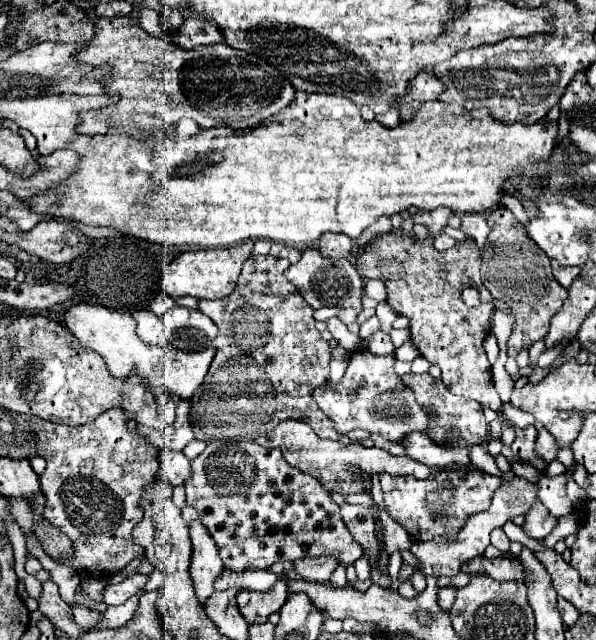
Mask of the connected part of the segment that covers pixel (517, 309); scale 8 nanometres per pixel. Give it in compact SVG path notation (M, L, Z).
M508 209L492 211L488 217L488 225L490 225L490 235L484 245L484 257L480 269L482 283L494 299L508 303L512 315L516 317L516 329L508 341L508 357L516 357L522 349L546 337L550 319L554 317L554 313L560 311L568 291L554 279L550 269L550 259L526 235L524 227L516 221L516 217Z

